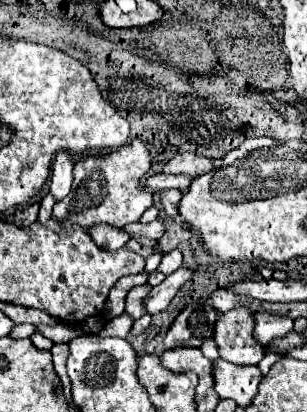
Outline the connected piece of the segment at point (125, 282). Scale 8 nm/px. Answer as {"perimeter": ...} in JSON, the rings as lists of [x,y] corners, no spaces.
{"perimeter":[[[140,272],[140,274],[120,278],[114,284],[114,288],[110,290],[110,296],[108,296],[108,302],[106,302],[106,316],[114,318],[114,316],[124,314],[124,304],[126,304],[128,290],[138,286],[138,284],[146,284],[146,282],[148,282],[148,272]]]}

